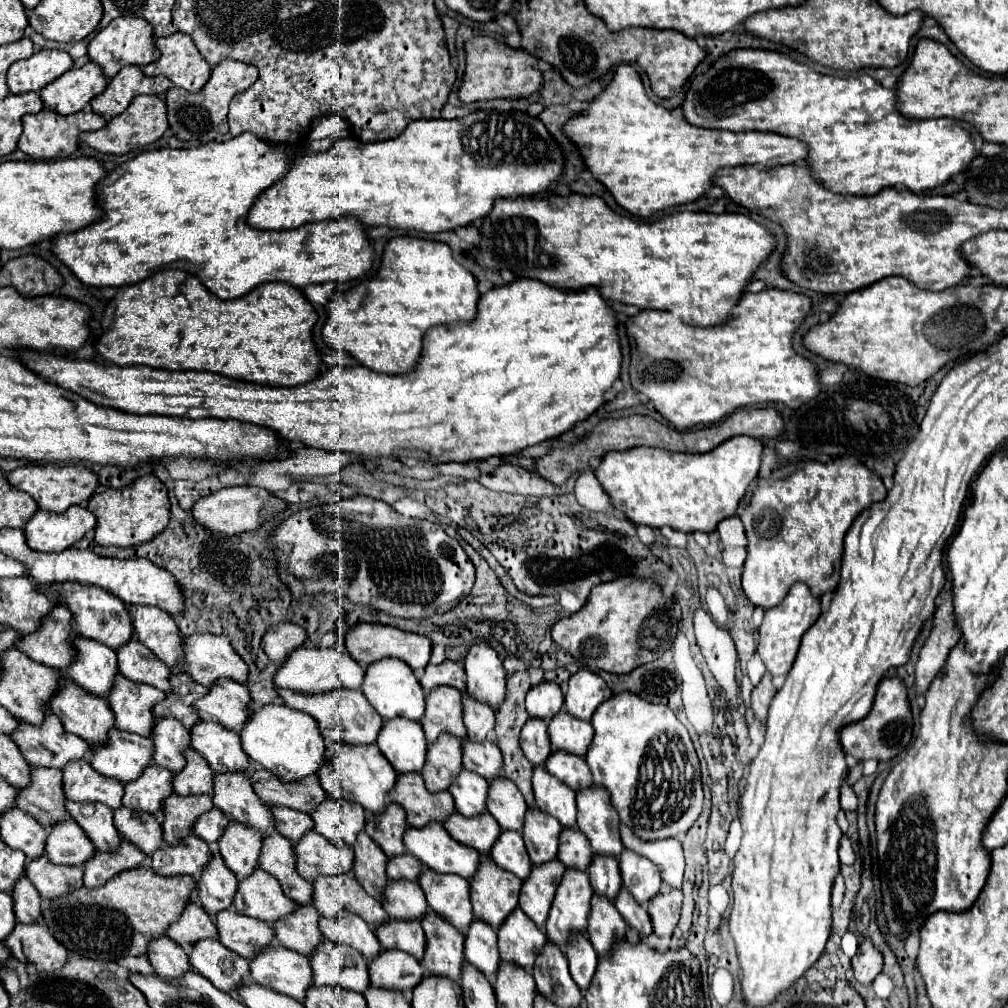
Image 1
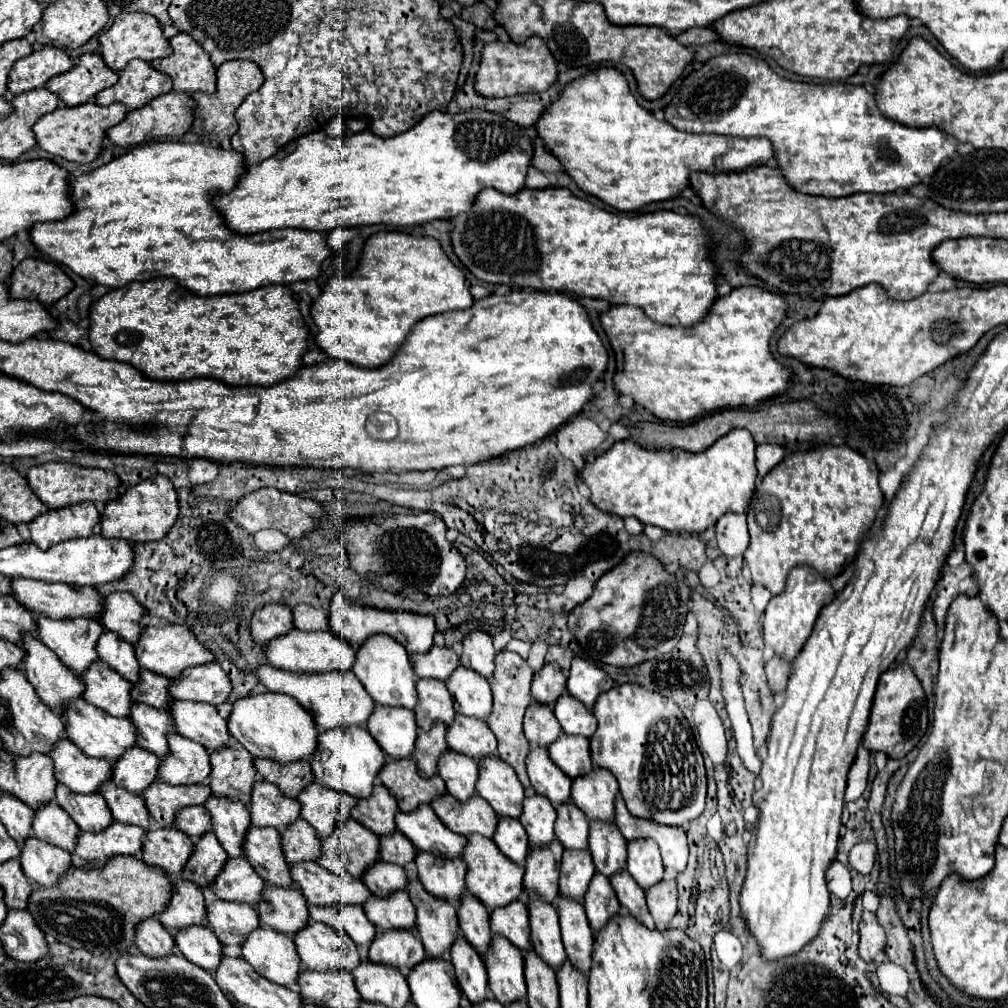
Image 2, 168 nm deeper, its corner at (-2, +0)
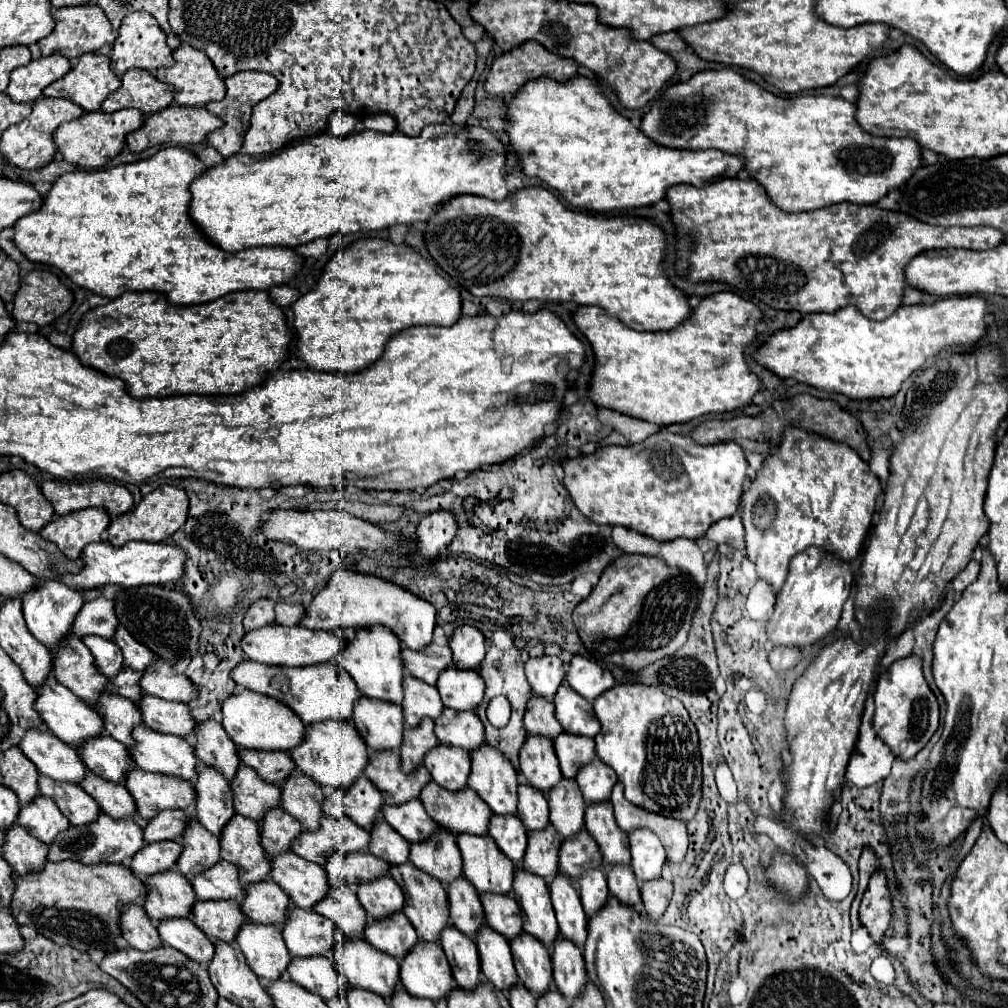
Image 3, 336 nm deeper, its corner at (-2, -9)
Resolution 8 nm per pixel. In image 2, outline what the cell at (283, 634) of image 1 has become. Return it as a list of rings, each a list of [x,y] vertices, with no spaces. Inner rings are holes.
[[[267,604],[253,614],[251,636],[259,646],[267,646],[267,640],[283,636],[295,628],[293,614],[283,604]]]

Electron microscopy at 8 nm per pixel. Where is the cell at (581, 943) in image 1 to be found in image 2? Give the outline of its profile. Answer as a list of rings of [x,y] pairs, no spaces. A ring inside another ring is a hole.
[[[557,900],[561,938],[567,952],[567,960],[583,974],[591,970],[591,952],[593,952],[593,932],[589,928],[585,910],[575,900]]]

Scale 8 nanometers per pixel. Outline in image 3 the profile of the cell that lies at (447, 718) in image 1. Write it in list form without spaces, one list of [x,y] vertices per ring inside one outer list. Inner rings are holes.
[[[411,675],[403,677],[403,717],[405,725],[417,727],[423,717],[437,719],[443,711],[441,697],[433,685],[419,681]]]

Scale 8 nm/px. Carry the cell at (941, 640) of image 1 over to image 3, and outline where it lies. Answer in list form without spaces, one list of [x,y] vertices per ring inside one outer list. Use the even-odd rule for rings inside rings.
[[[973,557],[971,561],[969,561],[969,565],[951,581],[951,585],[953,585],[953,589],[957,591],[957,593],[961,593],[967,585],[971,585],[975,579],[977,579],[977,575],[979,575],[979,569],[981,569],[981,563],[979,563],[979,557]]]

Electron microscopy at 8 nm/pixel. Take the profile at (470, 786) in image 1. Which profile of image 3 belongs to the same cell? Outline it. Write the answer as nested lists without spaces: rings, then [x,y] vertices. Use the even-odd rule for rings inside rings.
[[[447,745],[431,749],[423,759],[423,765],[429,769],[433,781],[449,791],[463,789],[471,771],[469,753],[463,753],[463,749],[447,749]]]

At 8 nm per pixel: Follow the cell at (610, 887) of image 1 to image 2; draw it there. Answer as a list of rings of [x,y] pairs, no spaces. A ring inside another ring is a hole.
[[[591,822],[589,828],[589,852],[597,872],[611,878],[613,874],[625,870],[627,860],[627,840],[615,828],[615,824]]]

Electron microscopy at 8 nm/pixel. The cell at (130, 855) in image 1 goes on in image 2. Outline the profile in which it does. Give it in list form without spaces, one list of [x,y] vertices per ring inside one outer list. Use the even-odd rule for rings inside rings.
[[[113,822],[109,828],[105,828],[99,834],[89,834],[89,832],[81,832],[79,840],[77,840],[77,848],[71,854],[73,858],[73,866],[75,868],[101,868],[111,856],[123,854],[123,856],[137,856],[143,848],[143,828],[137,826],[129,826],[129,824],[121,824],[121,822]]]

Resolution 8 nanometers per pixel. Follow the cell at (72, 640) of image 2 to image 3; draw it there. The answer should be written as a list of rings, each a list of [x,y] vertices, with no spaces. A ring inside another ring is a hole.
[[[49,579],[49,581],[43,581],[43,589],[35,589],[35,593],[27,593],[27,597],[21,597],[21,603],[23,603],[23,615],[27,621],[27,629],[47,649],[55,651],[61,645],[61,639],[71,631],[73,619],[85,601],[79,591],[67,587],[59,581]]]

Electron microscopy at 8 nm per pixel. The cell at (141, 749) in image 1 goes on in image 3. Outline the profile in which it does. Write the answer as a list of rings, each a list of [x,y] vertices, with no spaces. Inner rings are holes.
[[[49,675],[43,681],[43,685],[35,689],[35,693],[37,693],[35,711],[39,713],[39,717],[43,719],[47,729],[55,737],[59,737],[61,741],[65,741],[69,745],[81,745],[91,735],[101,735],[103,733],[101,715],[89,703],[85,703],[81,697],[75,697],[75,693],[71,693],[71,689],[67,689],[65,685],[59,685],[59,681],[55,681],[55,677]]]

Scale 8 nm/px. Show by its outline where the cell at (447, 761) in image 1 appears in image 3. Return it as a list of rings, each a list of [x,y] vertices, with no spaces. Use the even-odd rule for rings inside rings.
[[[423,721],[417,725],[417,729],[407,729],[403,733],[403,745],[401,745],[401,769],[413,771],[423,763],[423,757],[429,749],[437,745],[437,737],[433,733],[433,721]]]

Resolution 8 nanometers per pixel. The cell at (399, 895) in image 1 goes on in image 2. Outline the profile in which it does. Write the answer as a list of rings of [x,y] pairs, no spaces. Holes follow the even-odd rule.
[[[379,860],[371,866],[371,870],[365,872],[363,884],[371,890],[373,896],[387,898],[395,894],[397,890],[405,890],[409,884],[409,876],[401,866]]]

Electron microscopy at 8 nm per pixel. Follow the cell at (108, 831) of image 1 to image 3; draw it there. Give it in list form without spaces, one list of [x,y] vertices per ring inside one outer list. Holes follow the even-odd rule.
[[[39,775],[37,785],[39,793],[51,797],[71,825],[83,825],[95,821],[97,815],[101,813],[99,805],[91,797],[87,797],[87,793],[79,785],[61,783],[43,775]]]

